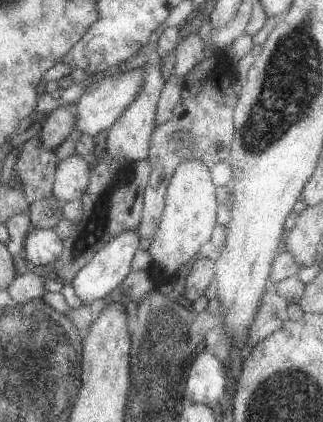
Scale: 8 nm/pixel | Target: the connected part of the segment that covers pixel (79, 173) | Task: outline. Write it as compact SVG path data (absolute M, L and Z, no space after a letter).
M71 155L59 161L55 167L51 197L55 197L61 205L79 201L89 185L89 175L91 169L87 167L87 161L79 155Z

